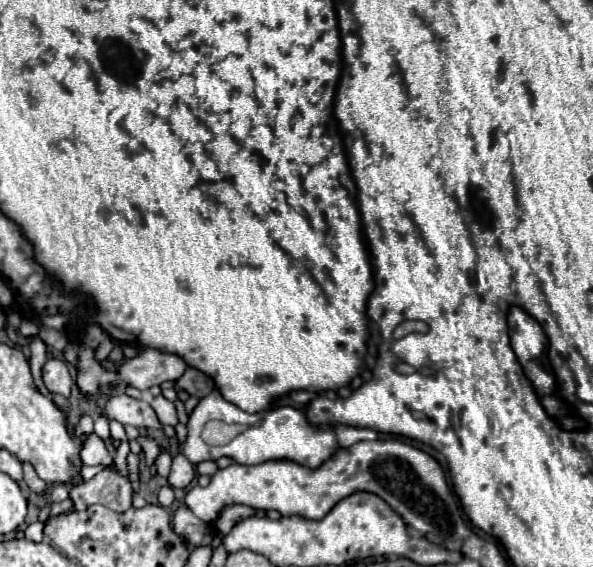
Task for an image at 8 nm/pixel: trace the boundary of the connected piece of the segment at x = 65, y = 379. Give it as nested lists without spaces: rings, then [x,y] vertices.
[[[49,359],[49,361],[43,365],[43,383],[45,383],[45,387],[47,387],[51,393],[69,397],[73,379],[71,379],[71,375],[69,375],[67,363],[61,361],[61,359]]]

